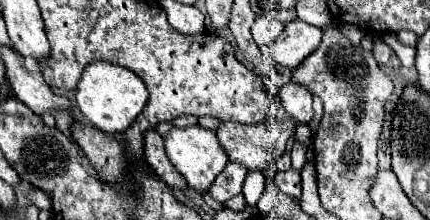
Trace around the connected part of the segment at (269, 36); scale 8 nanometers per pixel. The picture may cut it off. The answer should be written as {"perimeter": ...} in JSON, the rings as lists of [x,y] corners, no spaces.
{"perimeter":[[[259,16],[259,18],[253,22],[253,26],[251,26],[253,40],[255,40],[259,46],[267,46],[267,44],[271,44],[281,32],[283,32],[283,24],[277,22],[275,18]]]}

